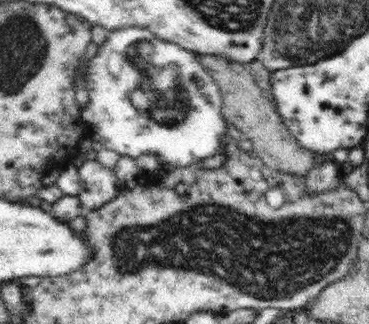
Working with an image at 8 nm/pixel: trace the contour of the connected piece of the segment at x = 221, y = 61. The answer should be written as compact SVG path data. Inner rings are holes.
M198 56L198 62L206 68L222 93L223 117L233 124L252 142L252 153L262 159L271 169L305 177L314 163L314 153L302 147L291 136L276 108L269 102L265 92L258 86L253 73L246 65L228 60L223 56Z

